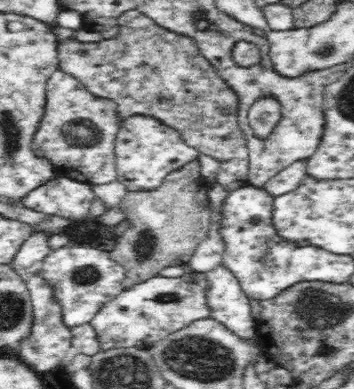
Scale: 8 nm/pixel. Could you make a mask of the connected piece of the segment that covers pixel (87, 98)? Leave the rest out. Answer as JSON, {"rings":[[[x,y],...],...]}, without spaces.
{"rings":[[[59,68],[47,82],[47,107],[35,134],[36,152],[52,165],[56,175],[94,186],[108,184],[117,180],[114,142],[119,123],[116,103],[90,94],[75,76]]]}

